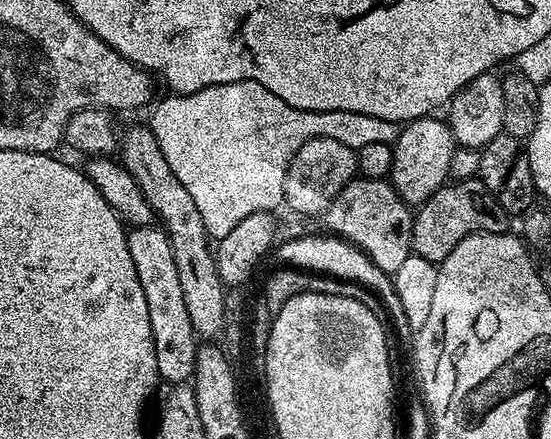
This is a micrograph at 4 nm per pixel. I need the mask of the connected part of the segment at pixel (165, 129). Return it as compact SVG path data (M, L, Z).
M257 81L222 83L214 87L206 87L202 91L167 96L160 102L158 102L159 100L155 102L157 105L156 110L152 113L150 128L154 139L158 139L158 147L162 147L162 155L166 155L166 163L170 163L170 171L174 171L174 175L178 175L178 183L182 183L182 187L186 187L186 191L190 191L190 199L194 199L194 207L198 207L198 211L202 215L202 223L206 223L209 238L212 239L230 235L230 231L234 231L234 227L238 227L238 223L242 223L242 219L246 219L246 215L276 211L276 208L281 208L284 205L284 184L288 178L288 168L294 155L298 155L298 151L303 145L310 143L310 139L319 137L338 139L338 143L346 143L346 147L359 151L362 147L367 147L369 143L392 145L398 132L397 122L374 119L374 115L358 115L358 111L302 111L298 107L290 107L290 103L282 103L282 99L278 99L278 95L274 95L274 91L266 91L266 87L262 87L262 83Z

